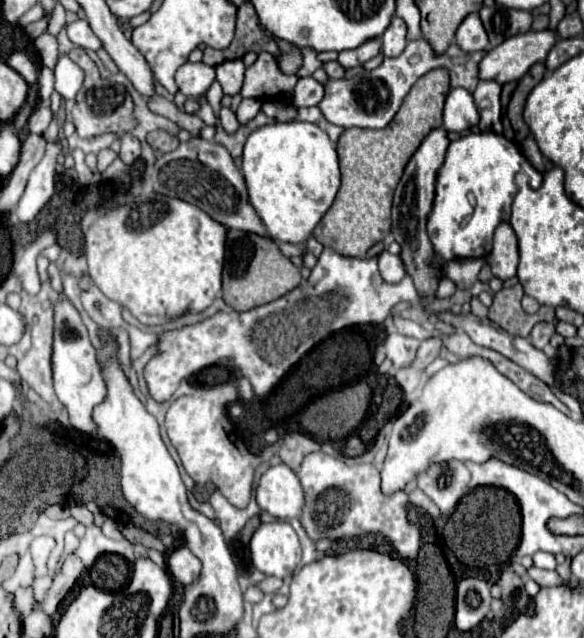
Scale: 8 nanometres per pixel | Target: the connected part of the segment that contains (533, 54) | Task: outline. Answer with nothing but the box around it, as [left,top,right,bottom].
[479,30,555,84]

